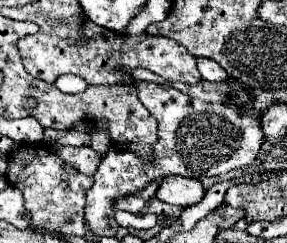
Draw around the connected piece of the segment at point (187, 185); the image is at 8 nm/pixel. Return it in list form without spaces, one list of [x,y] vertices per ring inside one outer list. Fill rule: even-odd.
[[[167,176],[161,180],[157,190],[159,200],[177,206],[193,206],[201,202],[203,196],[205,196],[205,186],[199,180],[185,176]]]

